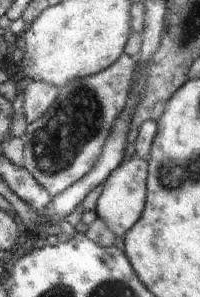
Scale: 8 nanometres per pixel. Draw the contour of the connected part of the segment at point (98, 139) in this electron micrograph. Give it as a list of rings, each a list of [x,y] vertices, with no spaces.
[[[122,53],[114,64],[103,71],[89,77],[78,78],[58,89],[58,96],[52,106],[38,120],[27,124],[26,133],[23,135],[25,140],[23,166],[32,174],[36,182],[51,194],[52,198],[64,193],[93,169],[106,139],[111,134],[111,128],[129,101],[136,70],[136,57]]]

